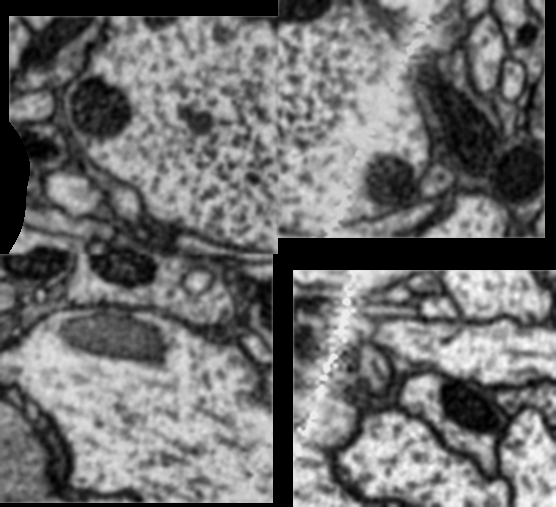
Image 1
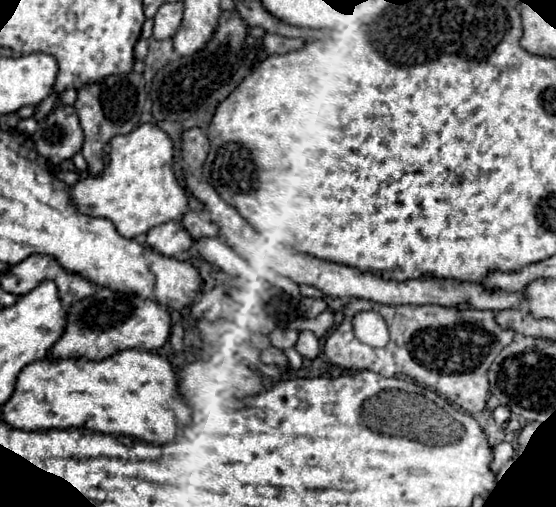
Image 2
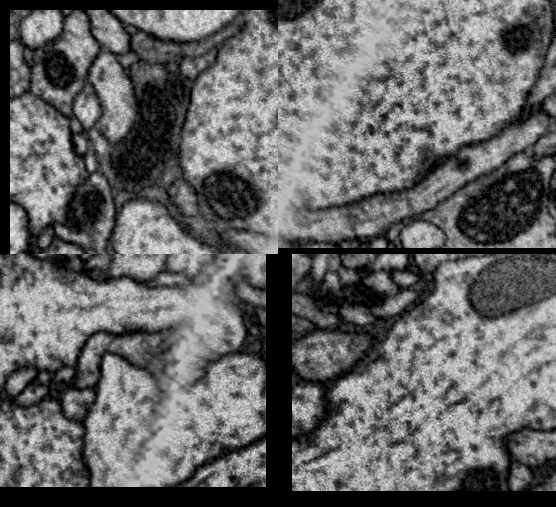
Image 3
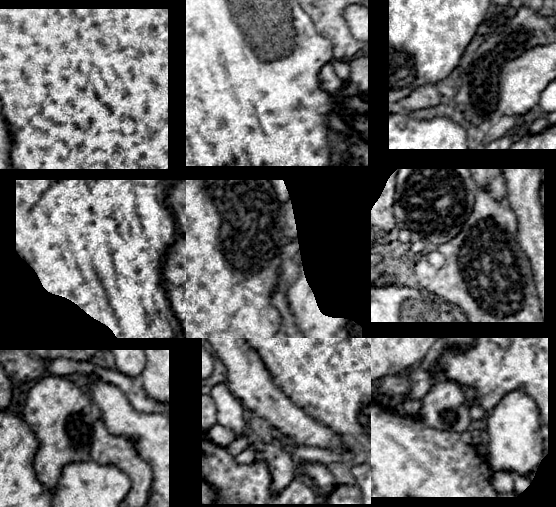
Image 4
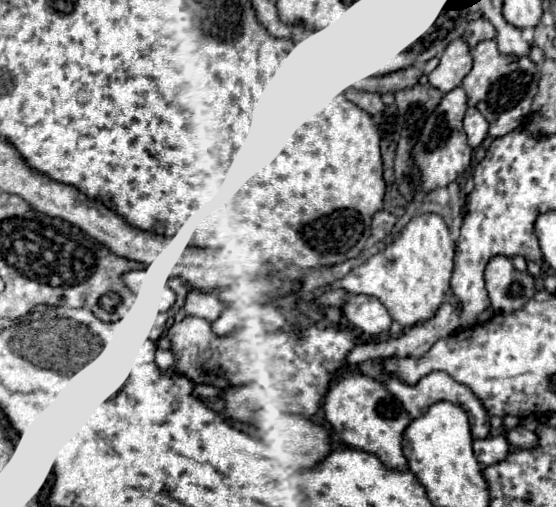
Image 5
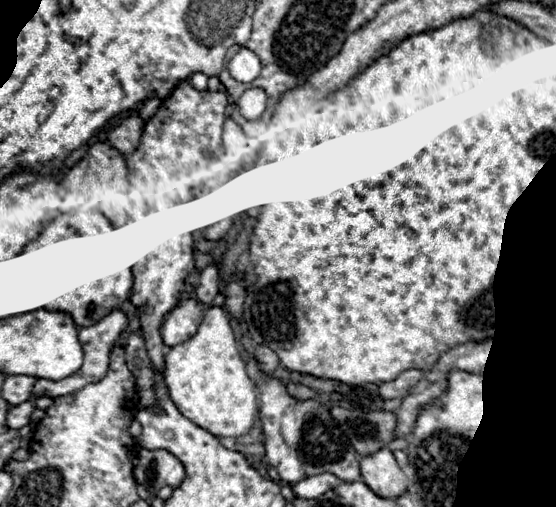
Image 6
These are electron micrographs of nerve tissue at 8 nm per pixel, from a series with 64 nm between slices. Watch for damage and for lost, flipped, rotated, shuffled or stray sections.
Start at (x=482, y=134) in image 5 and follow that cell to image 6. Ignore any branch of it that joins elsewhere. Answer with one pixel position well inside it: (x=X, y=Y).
(x=311, y=486)

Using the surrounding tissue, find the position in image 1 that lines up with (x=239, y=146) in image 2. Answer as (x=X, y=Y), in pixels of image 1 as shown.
(x=387, y=159)

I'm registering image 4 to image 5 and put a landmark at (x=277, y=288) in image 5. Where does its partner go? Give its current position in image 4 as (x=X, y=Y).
(x=304, y=427)

